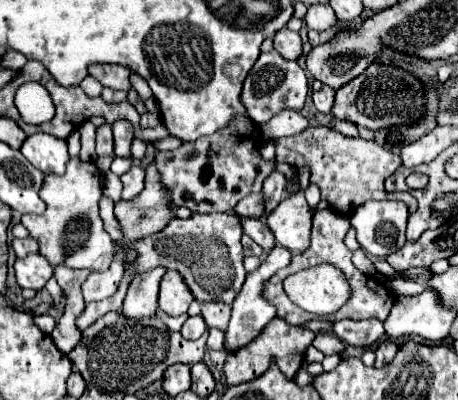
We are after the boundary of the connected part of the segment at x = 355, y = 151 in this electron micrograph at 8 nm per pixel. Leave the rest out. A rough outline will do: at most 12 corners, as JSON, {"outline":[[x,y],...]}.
{"outline":[[327,126],[275,140],[341,214],[385,200],[397,154]]}

